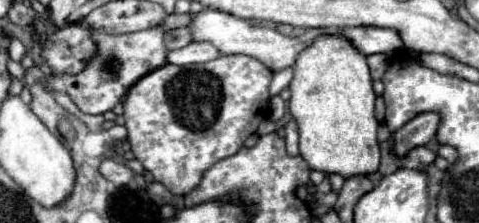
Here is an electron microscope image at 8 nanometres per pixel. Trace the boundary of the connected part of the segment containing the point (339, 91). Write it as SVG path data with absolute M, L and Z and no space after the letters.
M320 34L308 48L304 48L294 62L294 78L290 82L292 98L288 102L300 130L300 156L312 170L328 174L342 174L344 178L376 172L380 166L380 146L376 140L378 120L374 116L374 88L366 56L342 34Z

